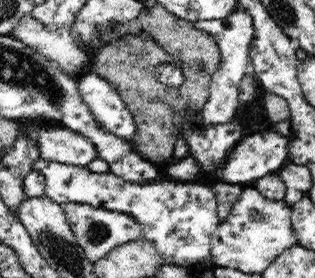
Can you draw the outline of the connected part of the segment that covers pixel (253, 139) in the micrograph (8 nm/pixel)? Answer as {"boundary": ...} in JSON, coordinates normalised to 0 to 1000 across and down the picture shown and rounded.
{"boundary":[[[867,464],[784,486],[721,554],[711,597],[686,622],[689,651],[727,662],[790,665],[841,629],[873,626],[917,579],[914,493],[879,482]]]}

